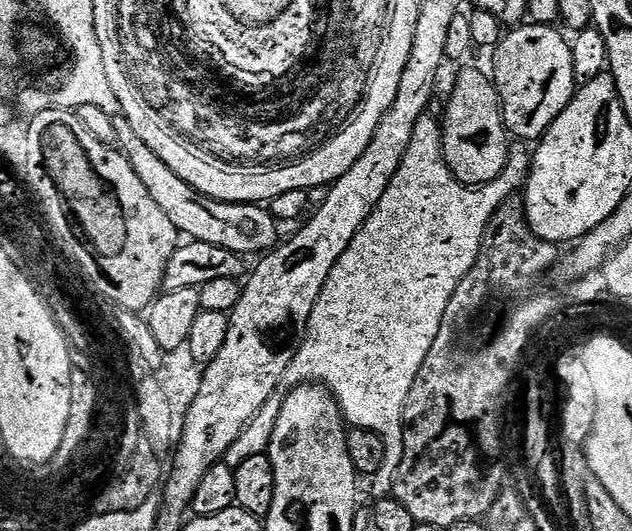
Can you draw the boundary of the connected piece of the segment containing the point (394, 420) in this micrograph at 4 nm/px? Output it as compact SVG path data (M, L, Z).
M426 113L419 117L415 125L415 131L411 133L411 143L407 145L407 153L403 157L403 161L399 165L399 169L395 173L395 177L391 181L391 185L387 185L387 189L383 193L383 197L377 202L369 219L363 226L357 230L357 236L351 241L351 245L339 257L339 261L331 269L329 274L329 282L323 285L323 289L319 293L319 297L315 301L315 309L311 309L311 317L309 324L305 330L305 337L301 340L299 349L295 353L295 357L291 361L291 365L287 365L287 373L285 374L284 386L292 389L301 386L302 383L316 383L332 393L333 398L337 400L341 407L341 414L350 428L362 427L368 431L375 432L383 441L383 465L379 465L379 473L371 476L373 483L369 487L369 491L373 494L374 500L387 499L392 496L393 486L395 485L395 473L399 469L399 461L403 461L403 425L401 424L401 414L405 408L407 401L407 393L410 385L415 381L415 377L419 373L419 369L423 365L423 361L427 357L427 353L431 353L431 345L435 345L435 337L440 331L440 325L443 321L444 311L453 298L455 289L463 281L463 277L475 265L475 261L479 257L479 249L481 248L481 238L485 232L487 221L495 213L495 209L499 209L499 205L504 203L506 199L514 194L513 191L524 184L529 174L529 164L531 162L530 152L524 151L524 146L510 146L509 153L505 157L505 168L499 173L499 177L495 177L495 181L485 183L482 187L466 187L465 184L457 180L457 178L449 172L449 166L446 165L445 159L441 155L441 129L438 120L432 119L432 114Z

